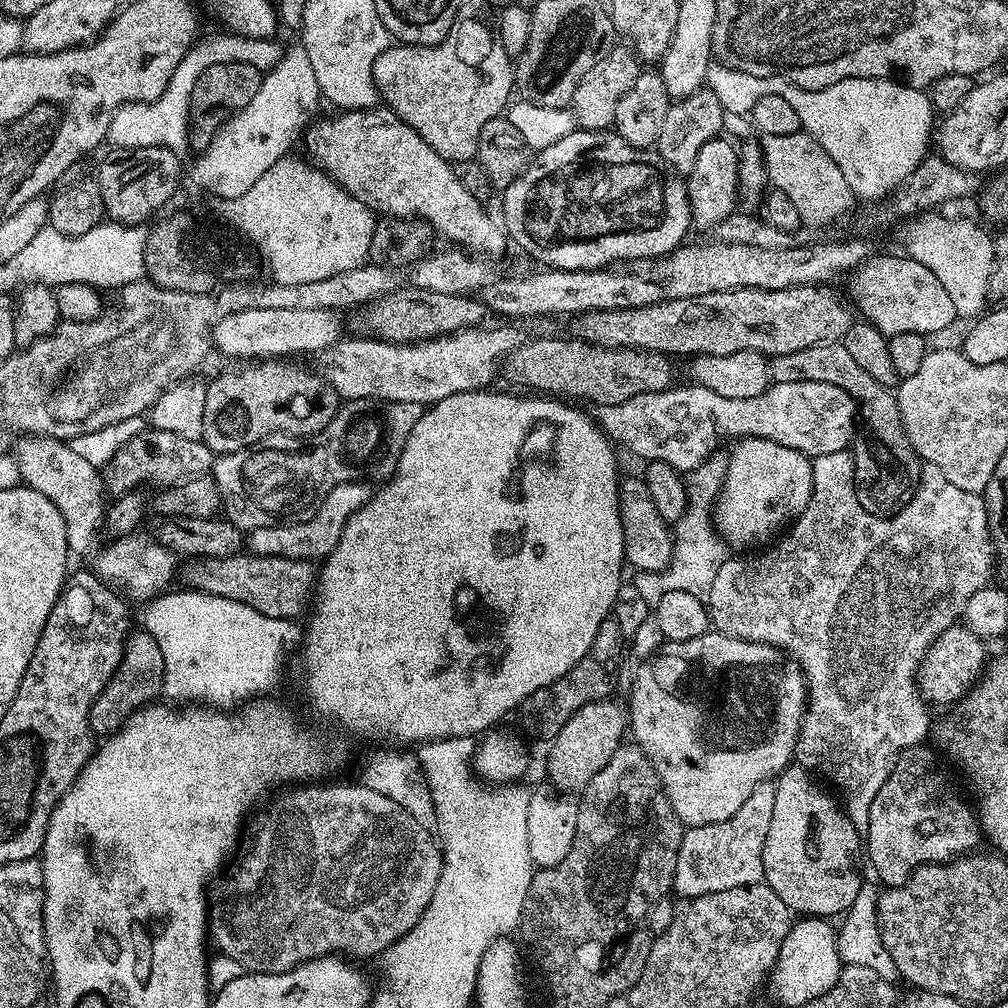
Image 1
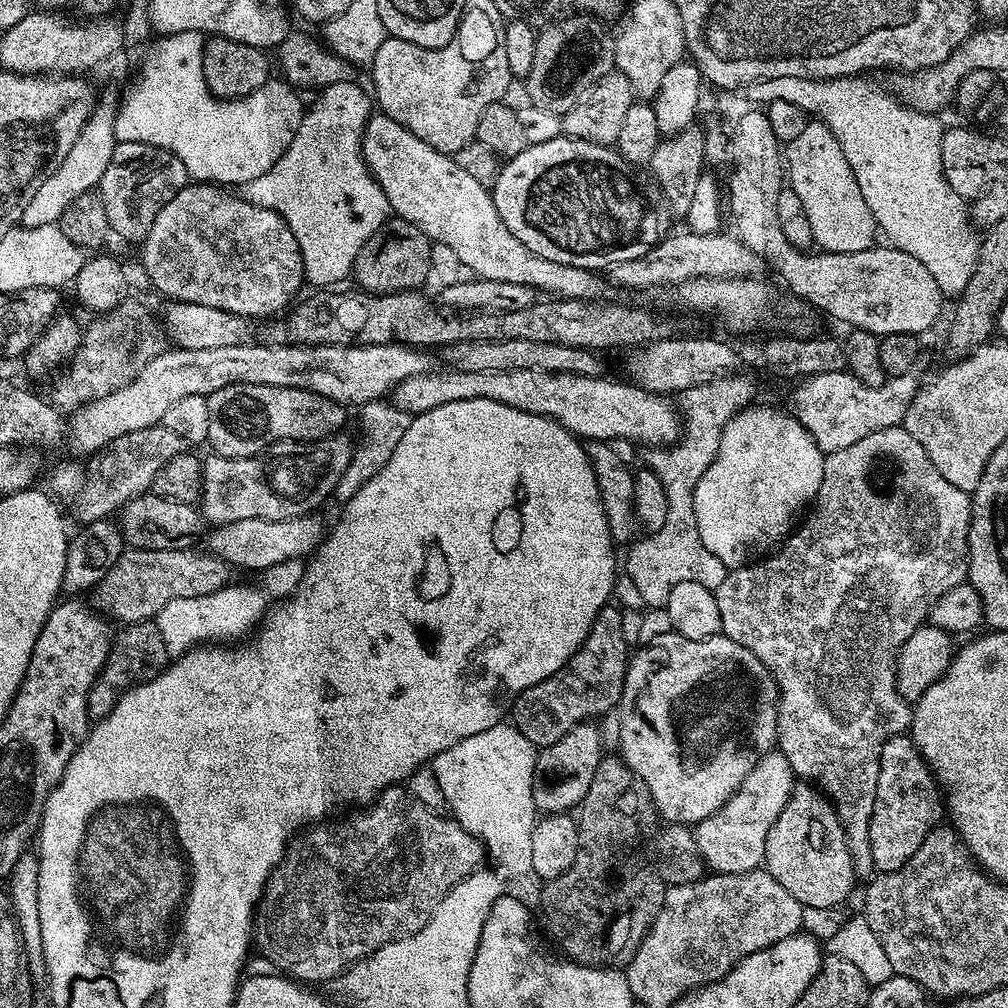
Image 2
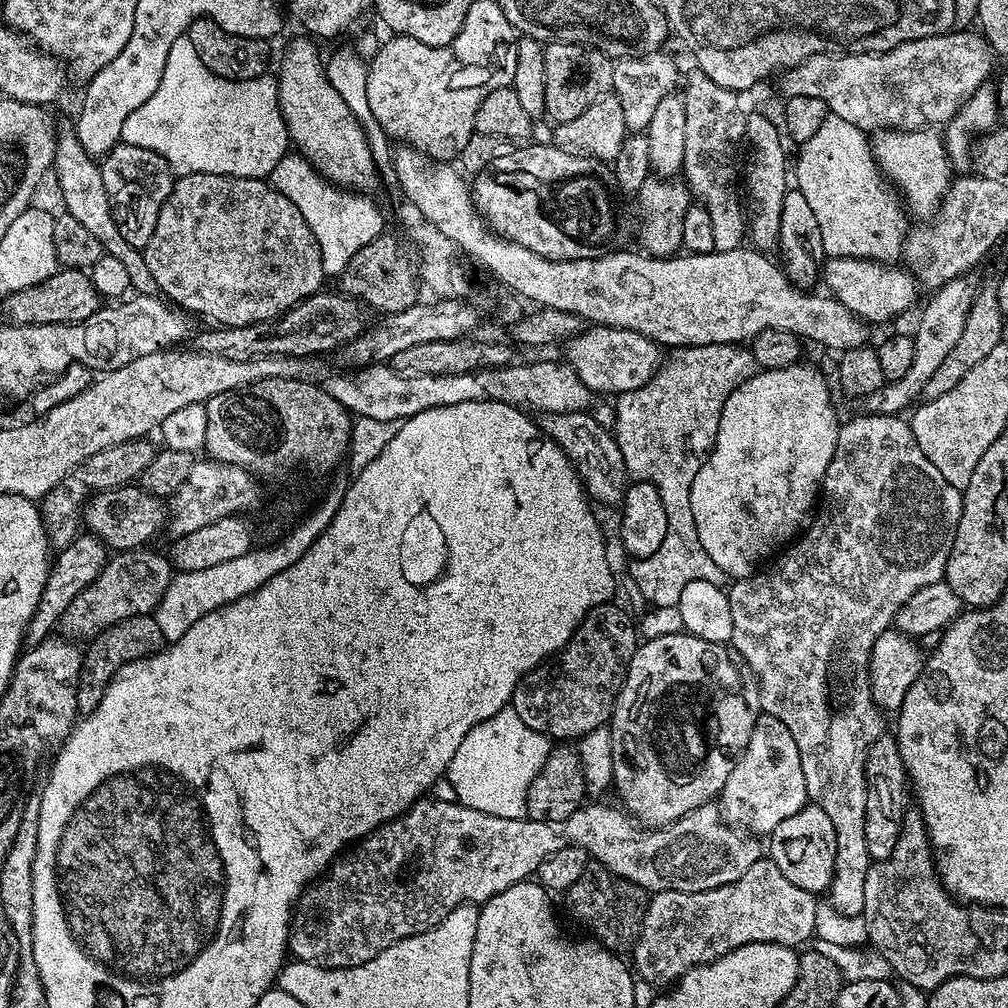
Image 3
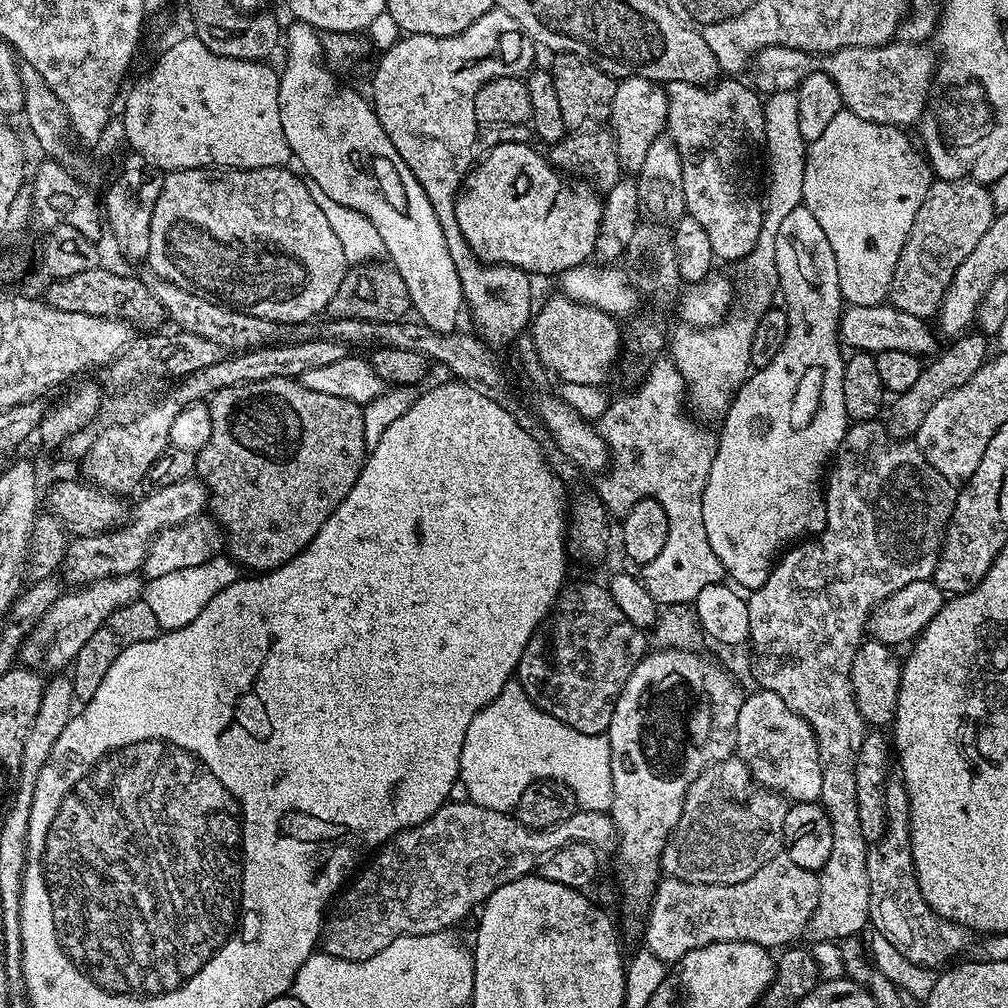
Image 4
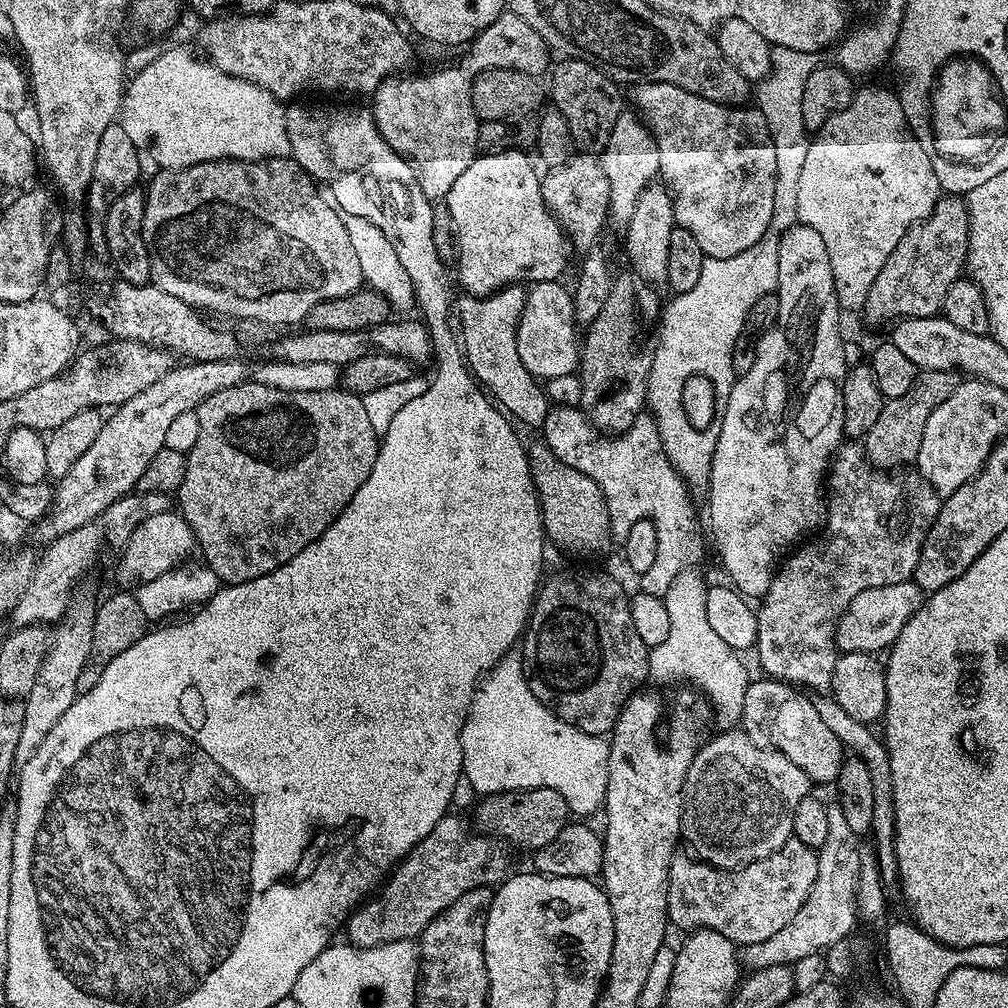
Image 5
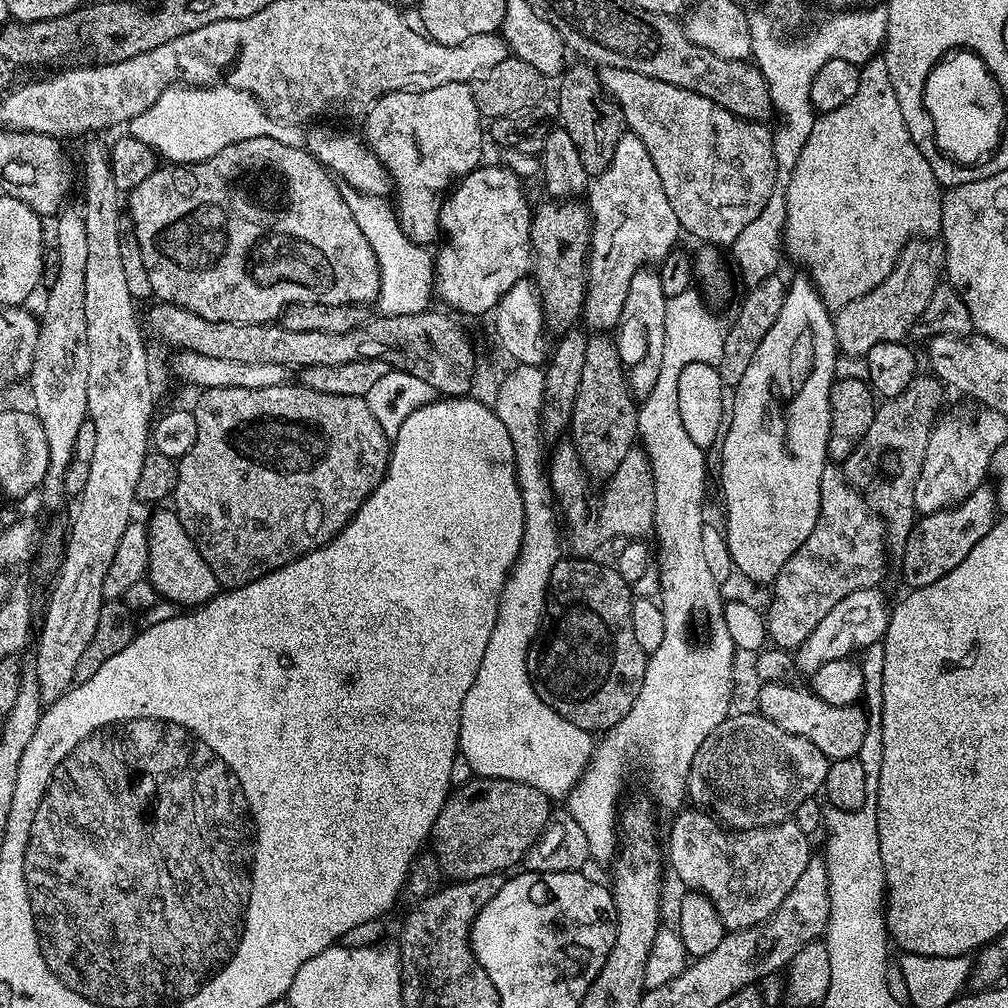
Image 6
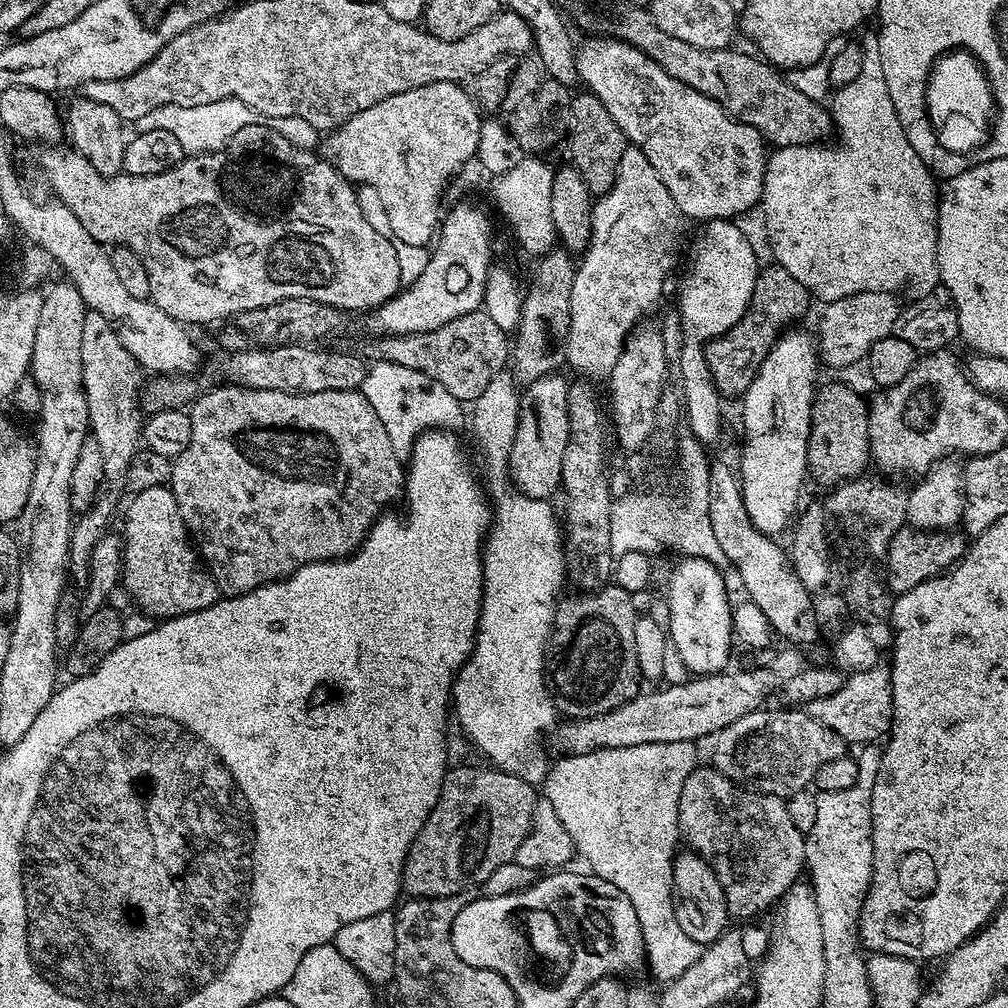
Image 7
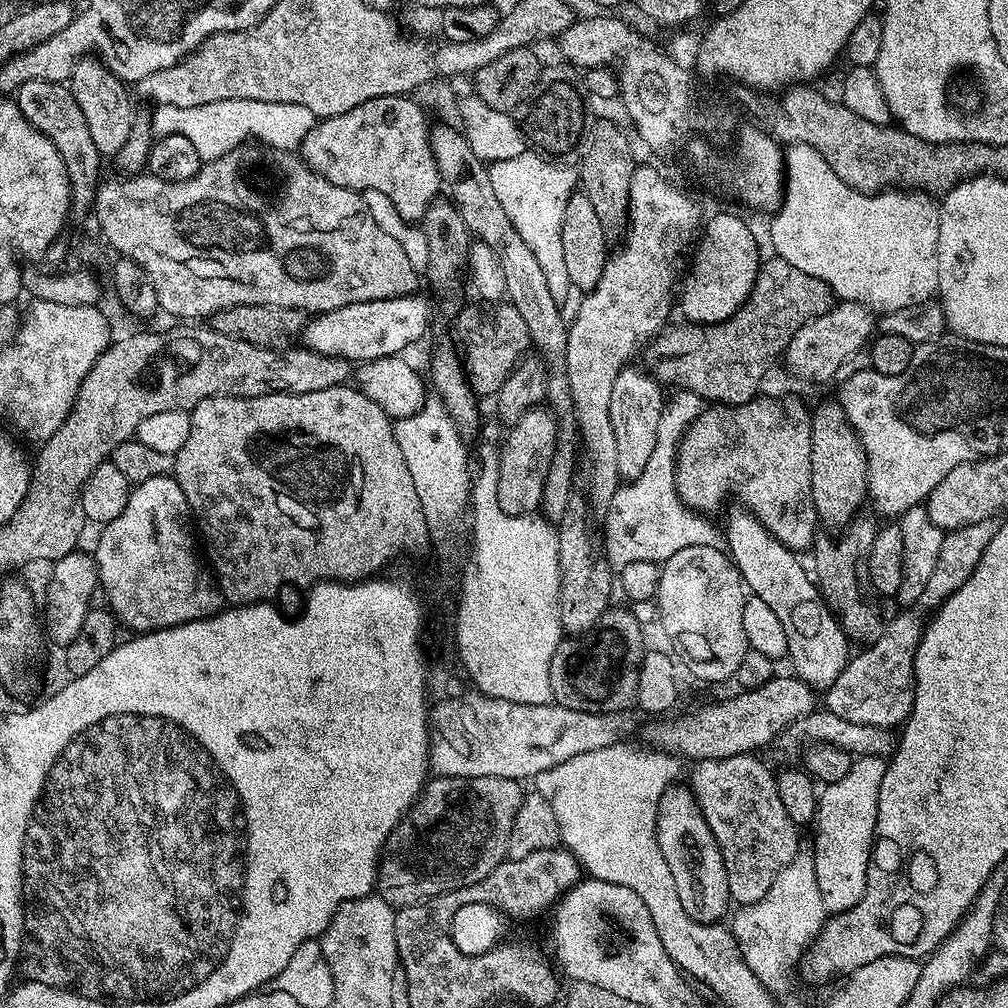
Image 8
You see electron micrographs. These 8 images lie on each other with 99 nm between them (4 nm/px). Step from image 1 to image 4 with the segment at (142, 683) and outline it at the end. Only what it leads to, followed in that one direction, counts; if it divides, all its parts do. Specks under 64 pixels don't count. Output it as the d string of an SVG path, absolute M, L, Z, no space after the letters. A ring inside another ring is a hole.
M143 599L135 600L130 606L122 606L122 610L114 610L110 618L90 637L90 642L78 650L76 659L70 668L72 677L72 694L77 701L87 702L94 698L98 686L102 686L102 678L106 678L106 670L114 666L114 658L126 650L126 646L134 646L134 642L146 642L159 636L162 629L158 626L158 618L154 618L154 610L144 603Z

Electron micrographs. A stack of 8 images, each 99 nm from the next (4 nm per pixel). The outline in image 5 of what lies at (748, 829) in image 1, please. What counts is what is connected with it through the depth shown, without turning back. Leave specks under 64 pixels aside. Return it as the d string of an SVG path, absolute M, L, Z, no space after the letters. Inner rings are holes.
M771 678L753 679L742 702L743 731L755 744L775 748L794 766L808 775L809 781L831 785L838 778L840 768L846 759L846 749L840 744L838 734L822 722L818 710L814 710L811 699L799 687L785 684L783 680Z

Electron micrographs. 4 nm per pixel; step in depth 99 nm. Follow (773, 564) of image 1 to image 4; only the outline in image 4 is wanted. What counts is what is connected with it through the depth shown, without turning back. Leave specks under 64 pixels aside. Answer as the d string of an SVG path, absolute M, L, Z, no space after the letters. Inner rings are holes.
M879 419L862 420L849 423L848 429L840 437L840 445L830 464L830 471L826 476L824 494L824 527L819 529L815 538L805 539L795 546L789 547L779 557L778 563L769 571L766 582L747 593L746 599L749 608L750 628L747 643L752 644L752 676L757 680L760 688L770 690L790 706L792 712L797 712L812 728L816 736L816 745L822 766L822 794L818 801L829 816L830 827L833 831L833 849L830 850L829 860L826 861L818 875L820 889L818 890L818 906L814 906L814 914L810 918L806 932L812 935L813 941L841 942L848 937L859 937L863 928L869 927L868 911L870 910L870 878L866 878L866 858L868 857L869 844L862 838L862 825L858 822L858 790L854 790L854 770L856 769L856 755L862 746L866 735L866 725L858 706L854 702L852 683L850 682L850 666L854 666L854 654L858 654L860 645L866 639L868 615L876 609L890 594L902 590L902 586L910 586L915 580L930 580L936 569L940 557L940 547L944 544L944 530L948 527L948 519L956 505L957 489L953 481L946 479L922 454L922 450L911 439L891 436L887 427Z

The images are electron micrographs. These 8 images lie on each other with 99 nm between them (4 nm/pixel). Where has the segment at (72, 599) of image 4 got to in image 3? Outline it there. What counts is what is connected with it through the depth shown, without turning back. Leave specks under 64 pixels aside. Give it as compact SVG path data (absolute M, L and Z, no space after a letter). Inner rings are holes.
M152 550L116 552L109 559L102 574L98 574L98 578L94 578L94 582L90 582L90 586L86 586L86 590L82 590L74 602L70 602L66 614L62 614L59 627L65 637L87 642L126 618L155 613L162 594L166 594L166 586L170 586L174 567L165 553L163 556L160 552L148 551Z

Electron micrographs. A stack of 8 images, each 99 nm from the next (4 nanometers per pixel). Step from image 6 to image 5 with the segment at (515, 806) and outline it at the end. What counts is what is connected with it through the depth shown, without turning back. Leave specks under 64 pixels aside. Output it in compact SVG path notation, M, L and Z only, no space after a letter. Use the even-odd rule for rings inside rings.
M527 788L521 792L499 792L483 797L476 808L474 824L481 833L487 834L505 845L517 844L520 848L535 850L554 842L558 834L570 822L566 798L553 788Z

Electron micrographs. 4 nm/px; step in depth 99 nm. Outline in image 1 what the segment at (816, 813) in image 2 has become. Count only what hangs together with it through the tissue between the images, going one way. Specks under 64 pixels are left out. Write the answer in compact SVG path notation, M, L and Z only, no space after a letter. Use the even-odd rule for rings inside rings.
M797 764L788 765L775 780L773 817L763 847L763 881L774 894L786 903L794 914L808 918L833 918L843 915L854 904L858 890L864 886L862 864L862 836L847 814L847 811L815 782L807 768Z

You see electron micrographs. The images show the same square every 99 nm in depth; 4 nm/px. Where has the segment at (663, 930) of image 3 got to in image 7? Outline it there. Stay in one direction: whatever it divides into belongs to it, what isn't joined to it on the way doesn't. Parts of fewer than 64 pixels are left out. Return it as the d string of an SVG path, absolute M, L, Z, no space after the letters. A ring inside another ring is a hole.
M698 766L686 778L686 786L682 786L682 798L678 802L678 822L680 834L691 851L707 860L714 870L722 890L726 894L726 906L729 917L740 922L748 922L759 912L775 905L793 884L801 879L805 871L804 838L805 833L799 832L790 820L786 803L781 797L757 794L737 786L730 777L723 776L714 766Z

